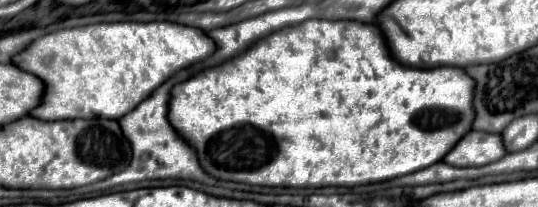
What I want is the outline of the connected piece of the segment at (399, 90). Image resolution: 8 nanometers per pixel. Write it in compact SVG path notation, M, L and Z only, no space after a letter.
M312 18L308 22L288 26L266 38L260 38L260 42L254 42L248 50L244 50L244 54L238 54L236 58L222 62L220 66L200 70L192 78L176 84L170 92L168 120L172 128L194 148L202 170L218 180L242 182L252 186L284 186L284 188L358 186L404 176L440 162L454 148L454 144L472 128L472 78L468 78L468 74L464 74L462 68L452 66L418 70L398 64L390 56L386 42L374 24Z

